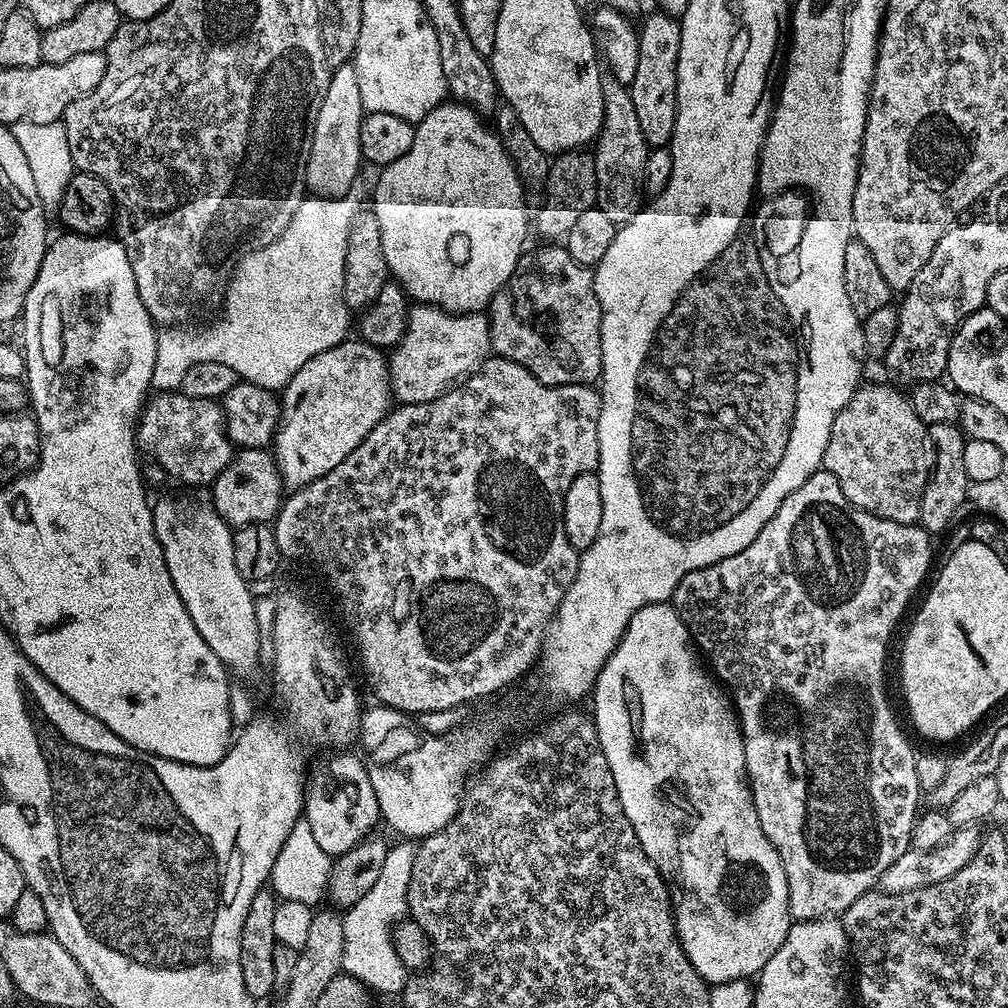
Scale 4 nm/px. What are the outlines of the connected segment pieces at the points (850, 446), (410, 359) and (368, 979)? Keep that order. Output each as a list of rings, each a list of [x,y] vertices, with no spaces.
[[[861,383],[850,402],[842,406],[842,410],[834,418],[834,426],[830,426],[830,442],[826,442],[822,468],[838,478],[842,494],[846,494],[846,498],[854,506],[890,522],[914,524],[920,519],[922,494],[932,473],[936,452],[928,437],[928,425],[921,422],[918,414],[914,414],[911,399],[905,393],[903,396],[899,387],[883,383]]]
[[[413,303],[408,311],[408,329],[387,357],[393,397],[400,404],[425,404],[438,398],[489,359],[491,346],[487,315],[448,312],[433,304]]]
[[[396,842],[389,847],[386,854],[386,863],[382,866],[382,871],[378,873],[378,882],[366,890],[365,896],[358,898],[354,906],[350,906],[343,913],[342,919],[342,969],[347,975],[353,976],[360,980],[365,987],[373,993],[385,992],[386,995],[392,996],[403,993],[404,987],[410,979],[410,969],[398,958],[398,950],[392,941],[392,929],[396,924],[409,915],[408,911],[408,891],[410,890],[410,878],[414,870],[416,861],[416,848],[408,845],[408,842]]]

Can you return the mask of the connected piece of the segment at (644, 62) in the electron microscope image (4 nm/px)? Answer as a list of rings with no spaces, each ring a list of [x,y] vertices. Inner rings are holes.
[[[653,10],[648,17],[643,17],[644,25],[638,31],[638,71],[634,73],[630,85],[634,114],[638,114],[638,126],[642,130],[642,138],[649,149],[662,148],[672,143],[674,122],[676,121],[676,87],[678,86],[678,54],[680,53],[680,22],[675,16],[667,16],[662,11]]]

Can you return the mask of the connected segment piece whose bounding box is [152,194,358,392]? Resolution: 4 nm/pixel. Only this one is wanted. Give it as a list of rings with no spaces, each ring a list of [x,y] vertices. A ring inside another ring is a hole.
[[[309,195],[300,205],[286,230],[270,246],[254,250],[244,257],[222,293],[224,313],[213,328],[200,328],[197,332],[184,332],[183,327],[168,326],[157,335],[156,357],[152,388],[156,392],[171,392],[179,389],[186,370],[198,362],[222,362],[230,366],[241,381],[257,384],[263,388],[282,390],[322,350],[330,350],[343,340],[349,339],[348,316],[350,309],[344,305],[344,267],[346,246],[352,223],[358,211],[355,195],[339,198],[321,198]]]

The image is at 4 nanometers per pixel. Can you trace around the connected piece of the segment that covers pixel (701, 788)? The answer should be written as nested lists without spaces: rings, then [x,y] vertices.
[[[671,603],[642,606],[642,610],[638,610],[638,614],[630,618],[618,646],[610,654],[610,658],[598,674],[595,689],[590,696],[591,700],[590,716],[595,721],[598,742],[601,743],[606,760],[609,762],[610,773],[614,776],[618,798],[622,802],[622,810],[626,818],[630,818],[630,826],[634,826],[634,834],[638,834],[638,842],[650,858],[650,862],[654,862],[654,866],[669,885],[675,888],[676,884],[677,892],[675,888],[670,900],[674,905],[676,933],[686,958],[690,958],[696,973],[709,985],[759,977],[766,962],[770,962],[770,958],[778,954],[778,946],[786,942],[786,934],[794,923],[788,904],[786,870],[782,866],[782,858],[778,858],[778,850],[774,850],[770,838],[766,838],[762,830],[762,822],[758,822],[758,810],[752,801],[752,785],[746,766],[744,735],[740,732],[740,721],[735,707],[730,703],[725,689],[702,667],[701,657],[692,643],[688,627],[682,622],[682,618]]]

